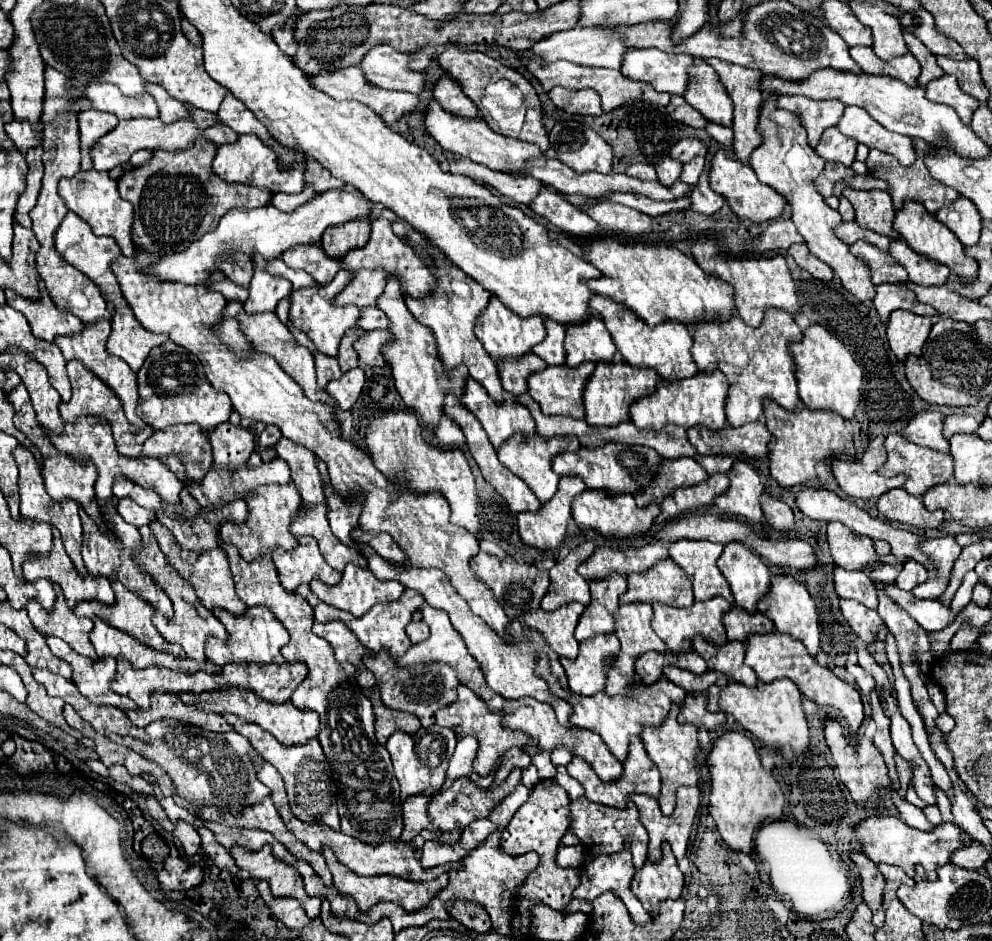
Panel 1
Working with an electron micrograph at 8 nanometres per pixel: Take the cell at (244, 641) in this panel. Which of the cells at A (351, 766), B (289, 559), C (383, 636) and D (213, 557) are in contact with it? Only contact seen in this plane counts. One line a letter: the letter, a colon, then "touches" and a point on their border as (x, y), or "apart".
A: touches (279, 622)
B: apart
C: apart
D: touches (230, 612)

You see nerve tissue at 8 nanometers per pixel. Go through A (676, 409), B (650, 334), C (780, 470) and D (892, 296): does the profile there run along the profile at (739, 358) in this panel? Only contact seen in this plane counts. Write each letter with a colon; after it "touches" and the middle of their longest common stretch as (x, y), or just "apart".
A: touches (728, 389)
B: touches (691, 349)
C: touches (778, 405)
D: apart

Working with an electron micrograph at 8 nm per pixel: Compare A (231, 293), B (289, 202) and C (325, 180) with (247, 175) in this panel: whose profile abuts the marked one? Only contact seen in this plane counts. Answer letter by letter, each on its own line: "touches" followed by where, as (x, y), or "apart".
A: apart
B: touches (289, 194)
C: touches (304, 172)

